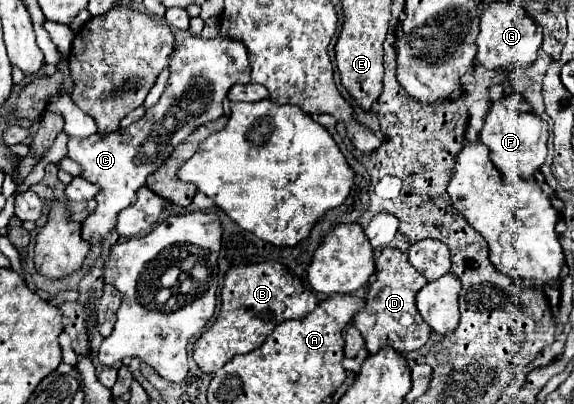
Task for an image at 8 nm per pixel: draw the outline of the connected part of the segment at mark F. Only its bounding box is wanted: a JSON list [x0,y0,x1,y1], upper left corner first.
[479,95,547,181]

